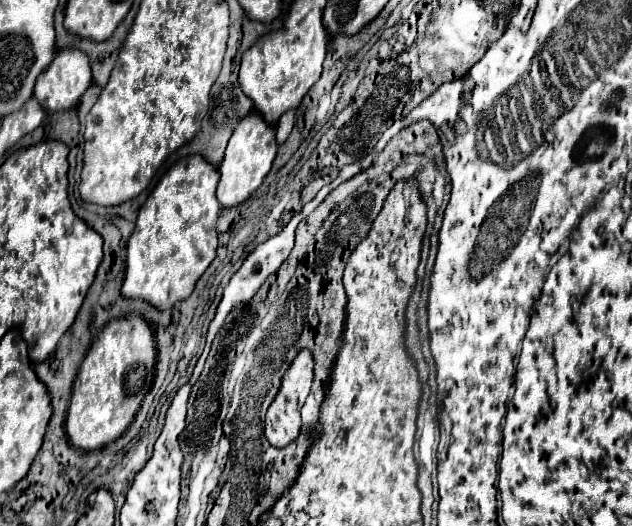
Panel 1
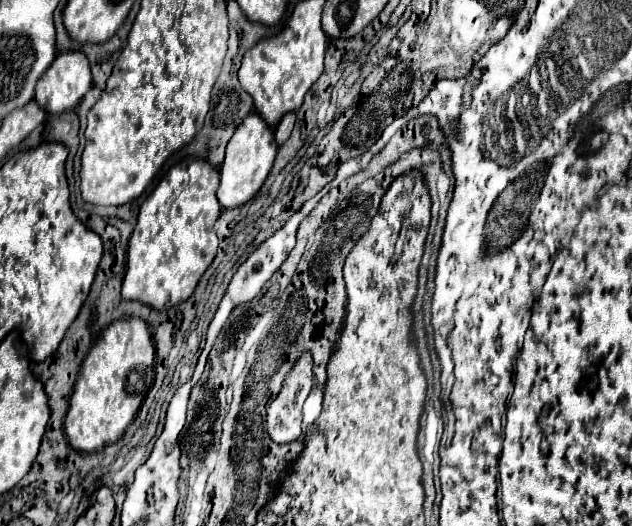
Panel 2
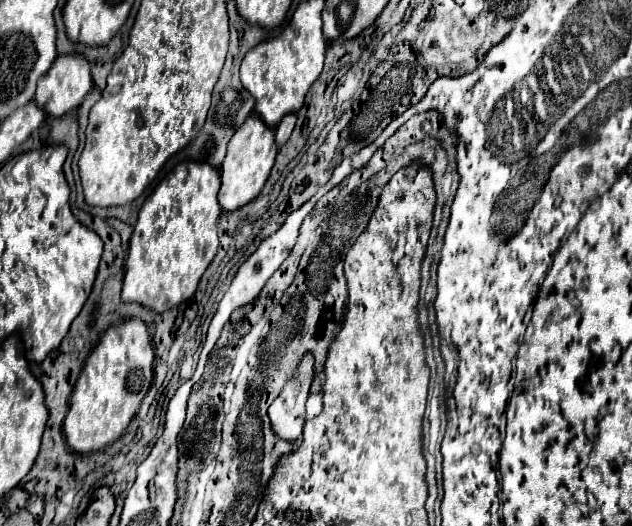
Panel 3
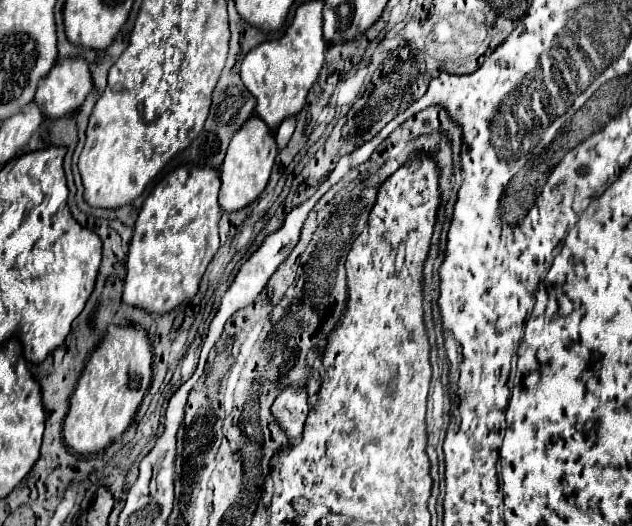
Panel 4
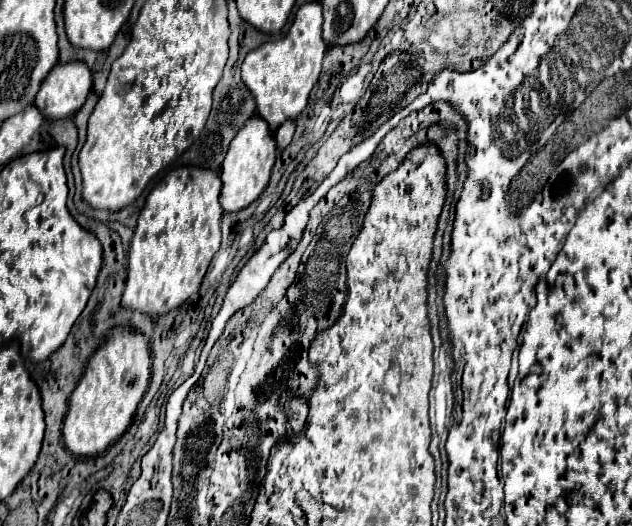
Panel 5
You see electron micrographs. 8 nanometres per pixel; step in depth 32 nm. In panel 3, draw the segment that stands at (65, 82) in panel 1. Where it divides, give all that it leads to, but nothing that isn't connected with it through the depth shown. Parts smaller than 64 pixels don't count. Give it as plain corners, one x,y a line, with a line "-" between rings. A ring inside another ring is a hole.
58,56
52,68
40,78
34,100
46,114
62,116
76,110
92,86
88,60
84,60
84,56

